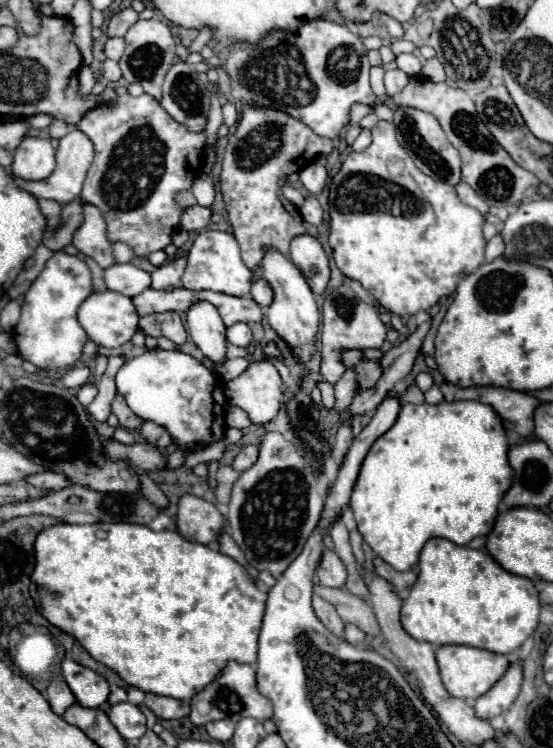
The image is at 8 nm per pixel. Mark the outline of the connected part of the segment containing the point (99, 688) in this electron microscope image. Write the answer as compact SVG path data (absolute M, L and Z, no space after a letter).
M64 660L62 674L80 706L98 708L100 704L104 704L108 700L108 694L110 694L108 682L104 676L96 674L94 670L86 668L74 660Z

